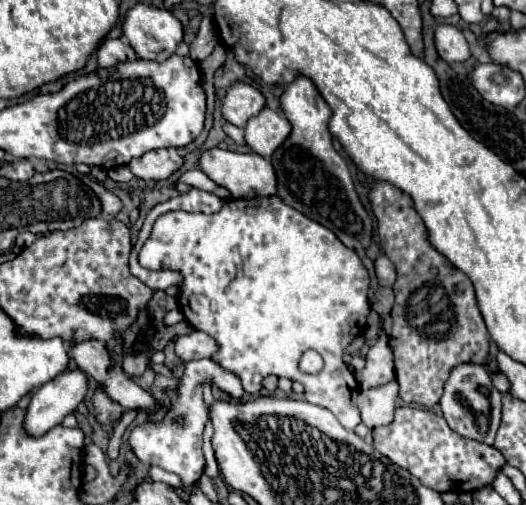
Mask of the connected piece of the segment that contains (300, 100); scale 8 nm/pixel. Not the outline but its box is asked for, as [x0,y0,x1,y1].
[270,76,372,252]

